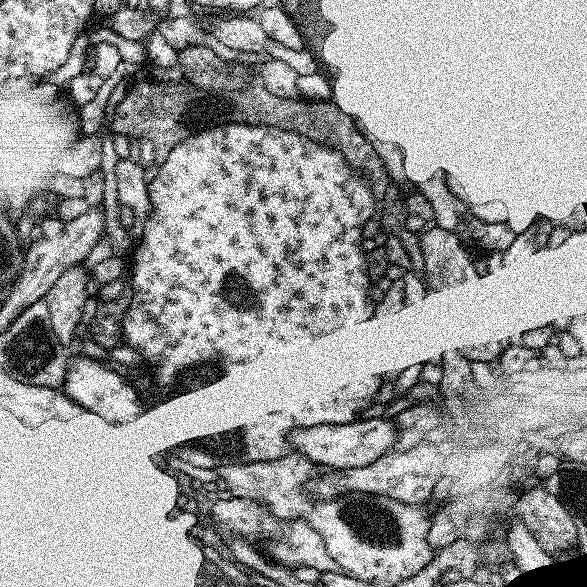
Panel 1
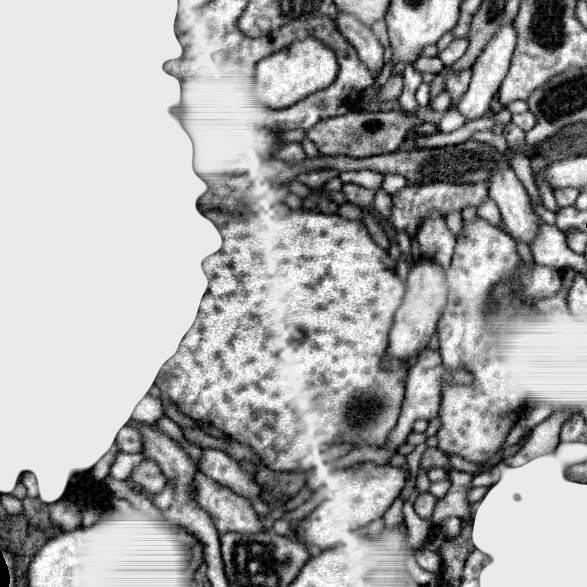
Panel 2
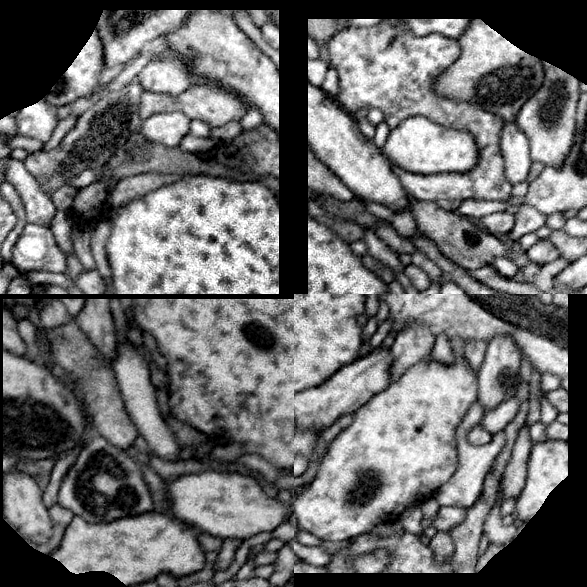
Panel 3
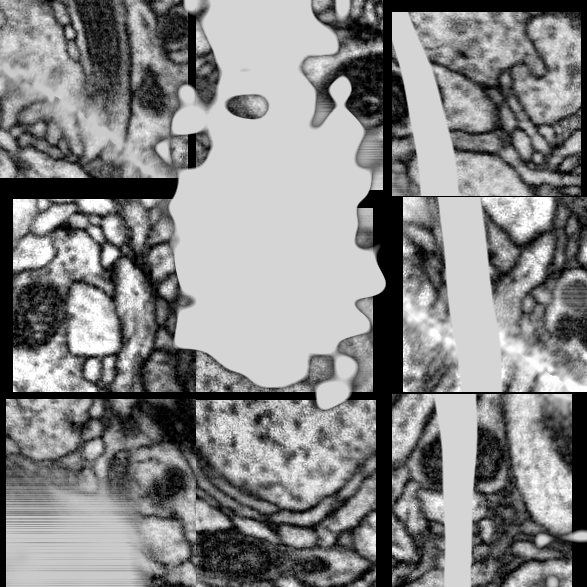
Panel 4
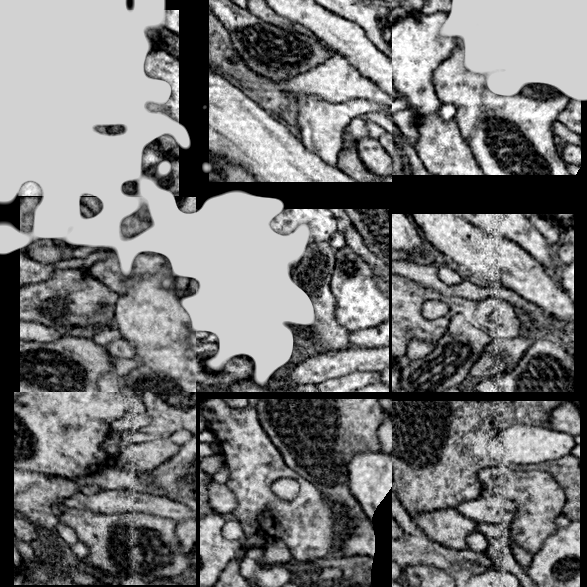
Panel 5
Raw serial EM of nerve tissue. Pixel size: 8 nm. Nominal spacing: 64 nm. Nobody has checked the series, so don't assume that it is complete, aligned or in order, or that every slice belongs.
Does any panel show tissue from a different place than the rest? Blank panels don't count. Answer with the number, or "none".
5

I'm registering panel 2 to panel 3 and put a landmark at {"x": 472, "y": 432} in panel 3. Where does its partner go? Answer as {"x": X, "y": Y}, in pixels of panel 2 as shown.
{"x": 541, "y": 285}

